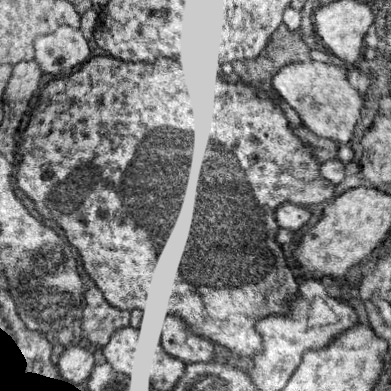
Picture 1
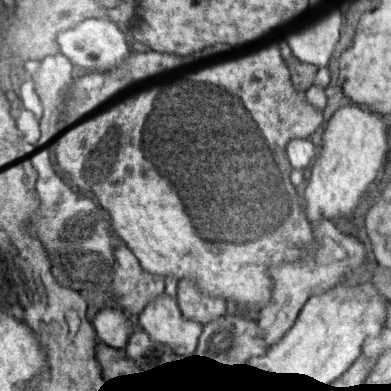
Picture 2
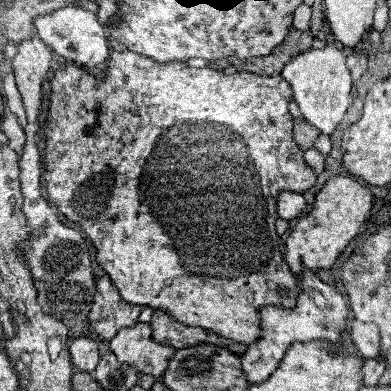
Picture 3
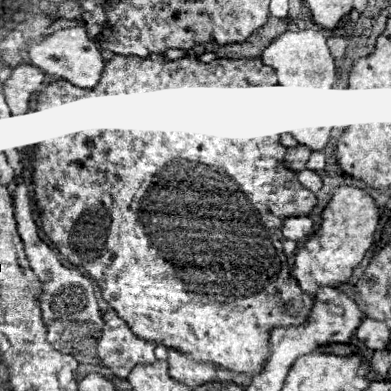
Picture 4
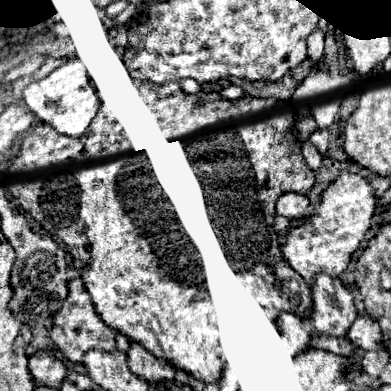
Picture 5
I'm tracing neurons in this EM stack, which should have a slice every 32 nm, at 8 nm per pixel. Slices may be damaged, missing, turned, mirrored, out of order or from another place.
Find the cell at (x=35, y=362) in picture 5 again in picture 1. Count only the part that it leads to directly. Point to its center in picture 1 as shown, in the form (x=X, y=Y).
(x=76, y=363)

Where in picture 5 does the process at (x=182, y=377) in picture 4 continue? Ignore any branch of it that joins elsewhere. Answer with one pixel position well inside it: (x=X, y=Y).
(x=149, y=368)

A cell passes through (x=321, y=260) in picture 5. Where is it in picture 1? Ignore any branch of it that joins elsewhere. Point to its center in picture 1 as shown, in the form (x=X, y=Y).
(x=359, y=220)

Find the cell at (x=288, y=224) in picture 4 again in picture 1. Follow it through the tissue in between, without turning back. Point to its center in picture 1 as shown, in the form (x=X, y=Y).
(x=293, y=216)

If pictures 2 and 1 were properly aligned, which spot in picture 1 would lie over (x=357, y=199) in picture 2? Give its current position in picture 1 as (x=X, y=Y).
(x=352, y=268)

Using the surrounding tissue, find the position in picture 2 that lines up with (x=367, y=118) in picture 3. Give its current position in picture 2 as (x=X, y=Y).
(x=360, y=45)

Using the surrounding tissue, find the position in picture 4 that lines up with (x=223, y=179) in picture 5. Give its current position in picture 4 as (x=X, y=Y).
(x=223, y=215)

